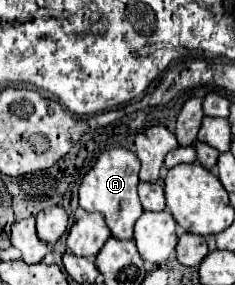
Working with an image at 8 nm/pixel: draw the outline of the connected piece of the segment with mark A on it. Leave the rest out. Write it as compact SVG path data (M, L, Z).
M112 148L100 154L94 168L84 176L80 184L80 208L84 208L86 212L100 212L106 218L112 236L120 240L132 238L134 224L144 212L136 192L138 170L140 170L140 160L134 152L126 148Z

